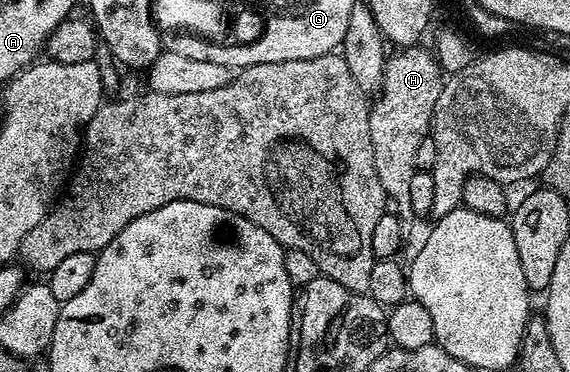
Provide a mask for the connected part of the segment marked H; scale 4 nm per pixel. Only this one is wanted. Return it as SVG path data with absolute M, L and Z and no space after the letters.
M422 46L402 48L386 60L383 81L376 99L370 106L370 140L382 191L398 203L394 214L401 228L400 258L407 263L415 260L425 249L432 226L424 223L410 204L410 183L417 173L416 155L421 141L430 134L432 113L443 86L443 73L436 56Z

